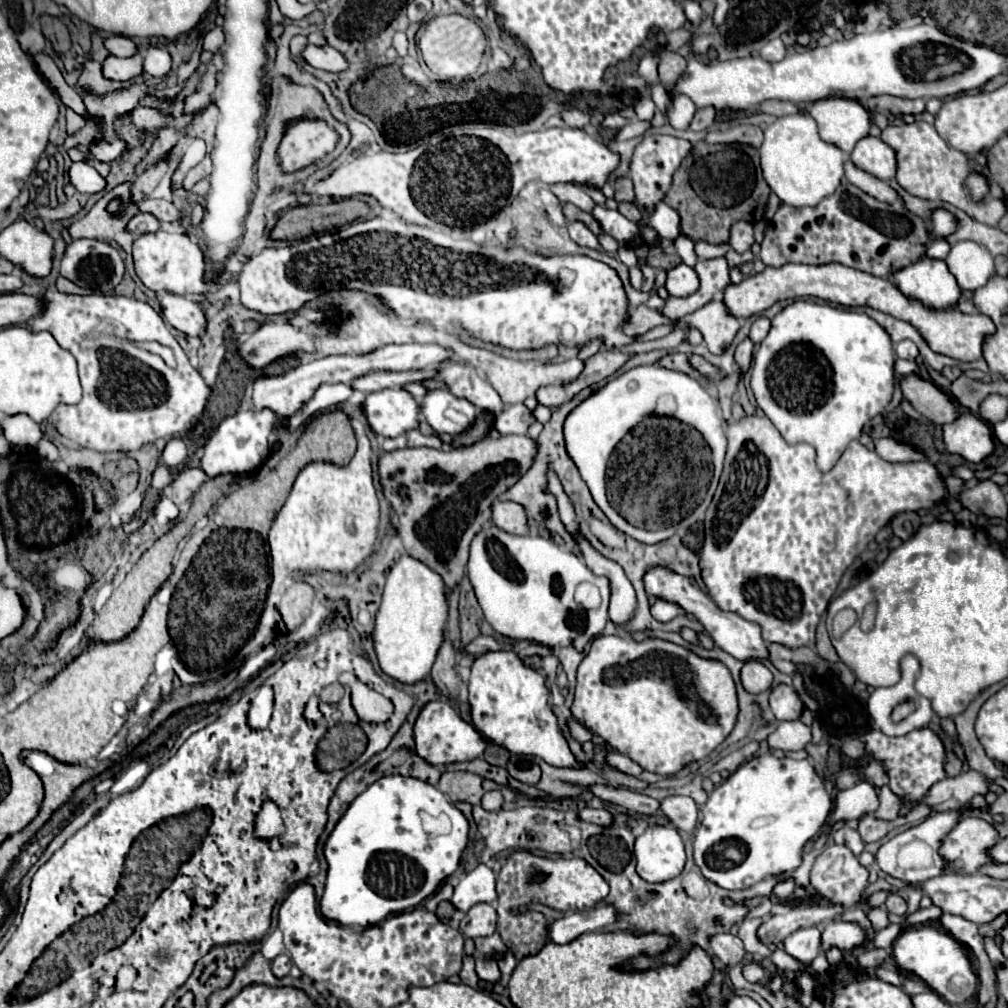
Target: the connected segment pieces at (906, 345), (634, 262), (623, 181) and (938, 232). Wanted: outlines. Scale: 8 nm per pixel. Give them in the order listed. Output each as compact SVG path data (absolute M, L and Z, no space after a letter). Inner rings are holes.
M900 341L896 345L896 355L900 359L916 359L918 357L918 347L912 341Z
M620 247L618 249L618 259L628 267L638 267L638 257L636 257L634 249L630 249L630 247Z
M628 177L616 179L614 189L616 189L616 195L614 195L616 201L628 201L628 203L638 205L638 203L636 203L636 195L634 195L634 185L632 185L632 181L630 181Z
M942 209L934 211L934 215L932 215L932 235L936 239L940 239L942 235L950 235L950 231L954 231L954 223L956 223L956 219L948 211L942 211Z

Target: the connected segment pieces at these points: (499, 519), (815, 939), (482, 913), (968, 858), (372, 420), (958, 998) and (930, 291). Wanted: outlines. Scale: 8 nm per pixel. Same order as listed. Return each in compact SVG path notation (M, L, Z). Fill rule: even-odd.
M494 501L492 503L492 523L506 533L514 533L514 535L526 533L526 513L518 503Z
M816 927L794 931L784 939L784 951L796 961L810 965L820 953L820 931Z
M488 903L474 905L460 921L460 931L470 939L492 935L496 931L496 909Z
M962 817L942 839L940 855L948 861L950 873L976 873L980 865L992 863L986 851L996 843L996 829L978 817Z
M402 387L370 393L364 405L368 411L368 423L380 437L398 437L418 429L420 405Z
M922 925L902 931L902 935L894 941L894 961L900 969L924 979L928 987L934 989L950 1005L964 1003L970 995L974 995L978 985L978 977L972 969L966 949L948 931L940 927Z
M928 257L898 271L894 281L906 297L918 299L930 309L954 309L960 297L960 287L946 263Z

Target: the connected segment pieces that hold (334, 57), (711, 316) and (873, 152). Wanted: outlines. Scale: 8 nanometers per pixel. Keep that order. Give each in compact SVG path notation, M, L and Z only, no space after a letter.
M308 43L304 49L302 49L302 59L312 65L314 69L322 69L322 71L330 71L330 73L338 73L338 71L344 71L348 67L346 59L334 51L332 47L328 45L312 45Z
M710 301L696 313L690 313L674 323L678 329L686 329L686 325L694 325L704 335L704 341L714 355L722 355L740 329L740 321L722 307L722 301Z
M864 137L856 143L850 159L856 167L872 173L882 181L890 181L896 171L894 149L882 143L880 137Z

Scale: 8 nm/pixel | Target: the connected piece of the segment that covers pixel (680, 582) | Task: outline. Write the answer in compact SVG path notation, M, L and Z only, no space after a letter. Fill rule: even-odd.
M656 565L656 567L650 567L644 577L644 589L650 597L656 597L656 599L664 599L664 601L670 601L670 603L676 603L680 605L686 613L692 613L702 625L704 629L712 635L716 647L724 649L726 653L730 653L732 657L740 659L740 661L752 661L752 659L770 659L770 651L768 651L768 645L766 641L762 639L760 635L760 627L756 623L750 623L746 619L742 619L740 615L736 613L726 613L722 611L702 589L698 589L696 585L692 585L692 581L668 567L662 567L662 565Z

